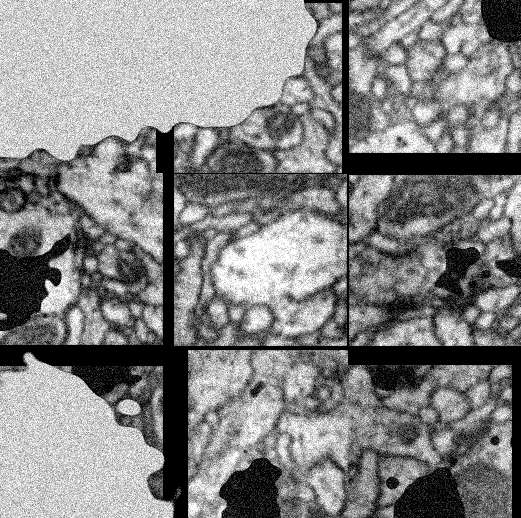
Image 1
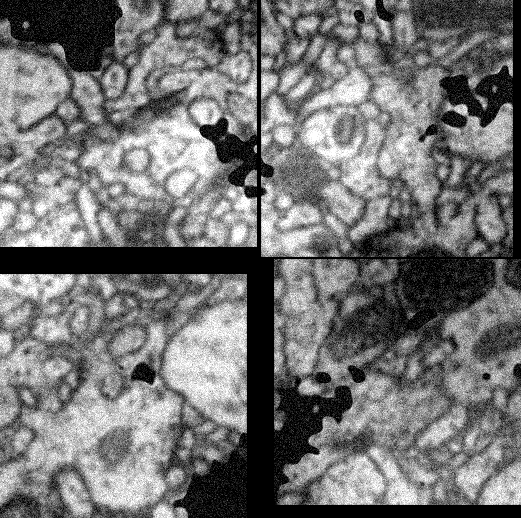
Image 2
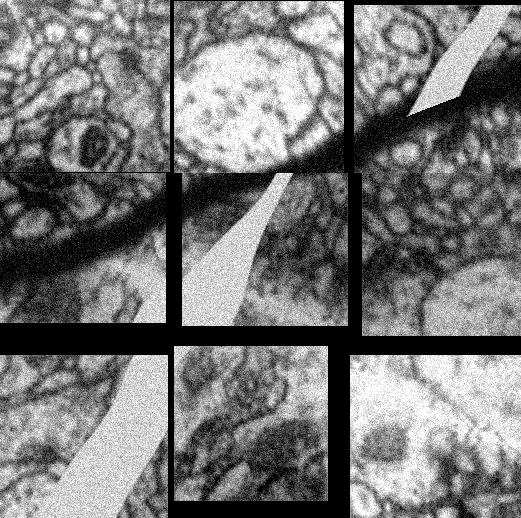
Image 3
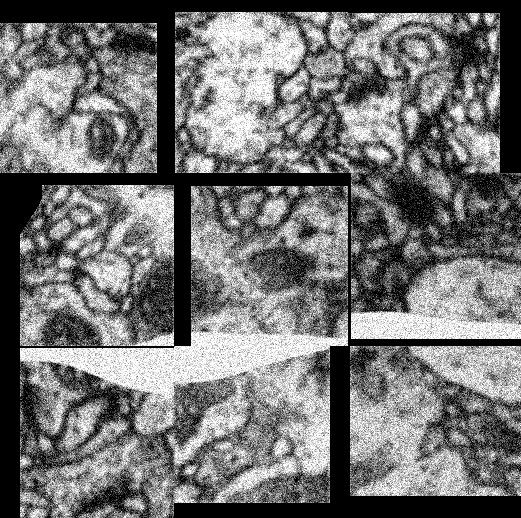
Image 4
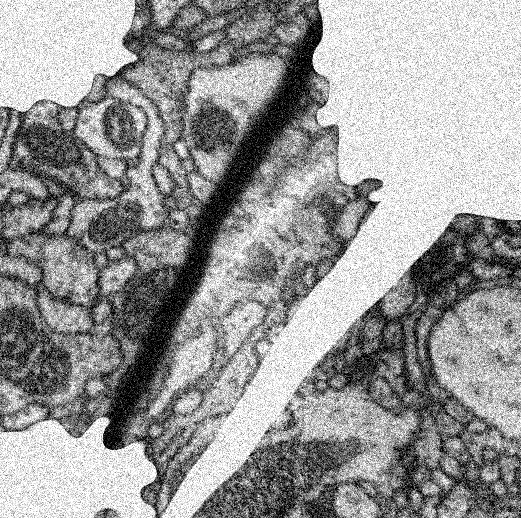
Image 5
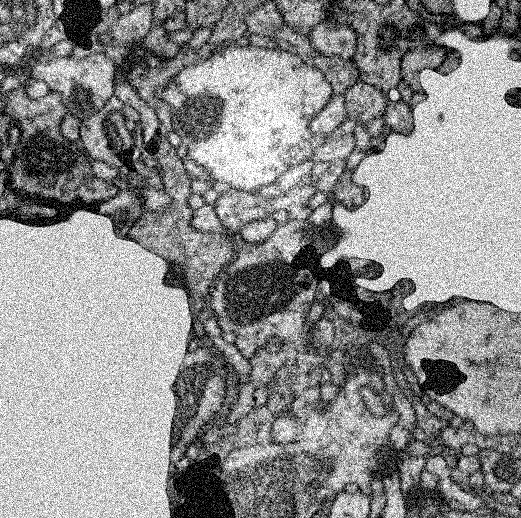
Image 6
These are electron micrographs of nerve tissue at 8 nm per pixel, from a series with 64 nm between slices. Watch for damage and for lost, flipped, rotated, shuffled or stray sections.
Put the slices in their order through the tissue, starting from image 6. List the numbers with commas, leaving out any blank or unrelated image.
6, 5, 4, 3, 2, 1

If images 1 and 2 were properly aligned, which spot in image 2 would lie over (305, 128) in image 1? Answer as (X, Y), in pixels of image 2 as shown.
(364, 130)

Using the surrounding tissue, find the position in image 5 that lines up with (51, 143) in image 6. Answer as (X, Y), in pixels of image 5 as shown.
(49, 133)

